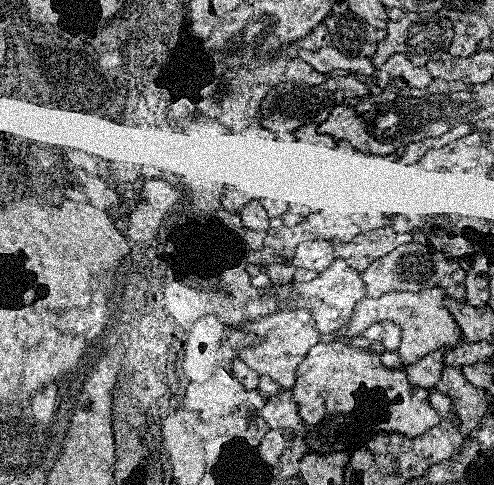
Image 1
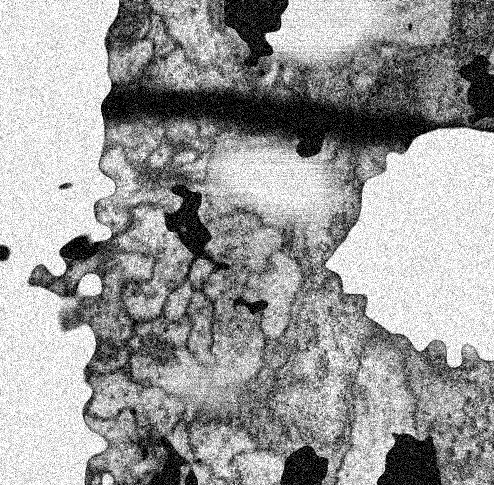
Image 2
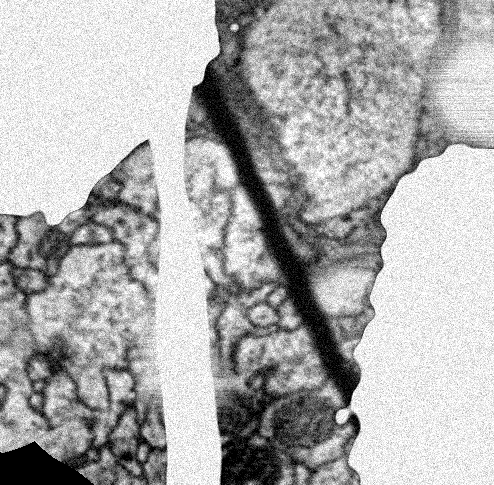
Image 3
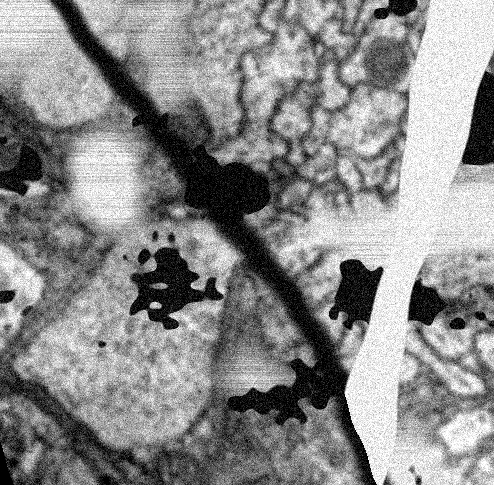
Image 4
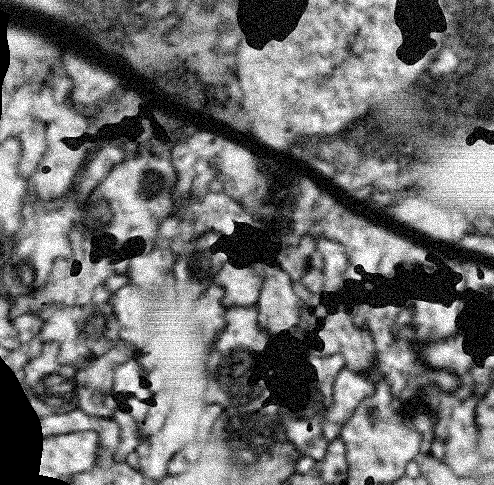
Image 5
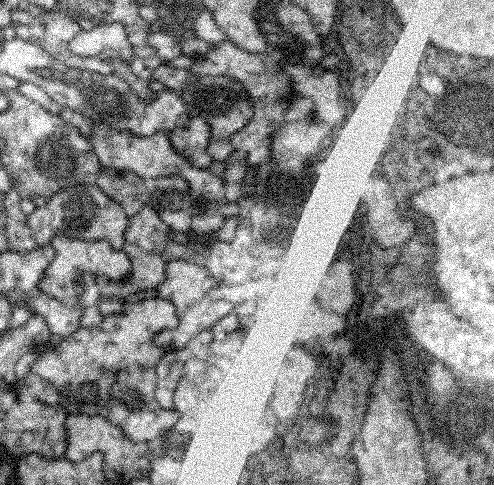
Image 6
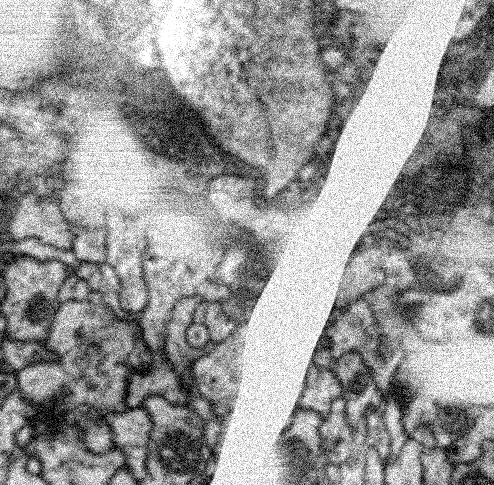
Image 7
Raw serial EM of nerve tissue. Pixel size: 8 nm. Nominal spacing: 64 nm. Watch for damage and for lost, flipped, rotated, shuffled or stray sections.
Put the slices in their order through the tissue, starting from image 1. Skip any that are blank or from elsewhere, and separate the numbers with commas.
1, 6, 2, 5, 7, 3, 4

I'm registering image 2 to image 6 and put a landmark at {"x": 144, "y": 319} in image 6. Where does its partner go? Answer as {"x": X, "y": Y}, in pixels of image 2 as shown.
{"x": 115, "y": 279}

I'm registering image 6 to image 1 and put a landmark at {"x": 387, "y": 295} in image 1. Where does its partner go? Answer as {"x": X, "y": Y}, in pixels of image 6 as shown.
{"x": 104, "y": 247}

